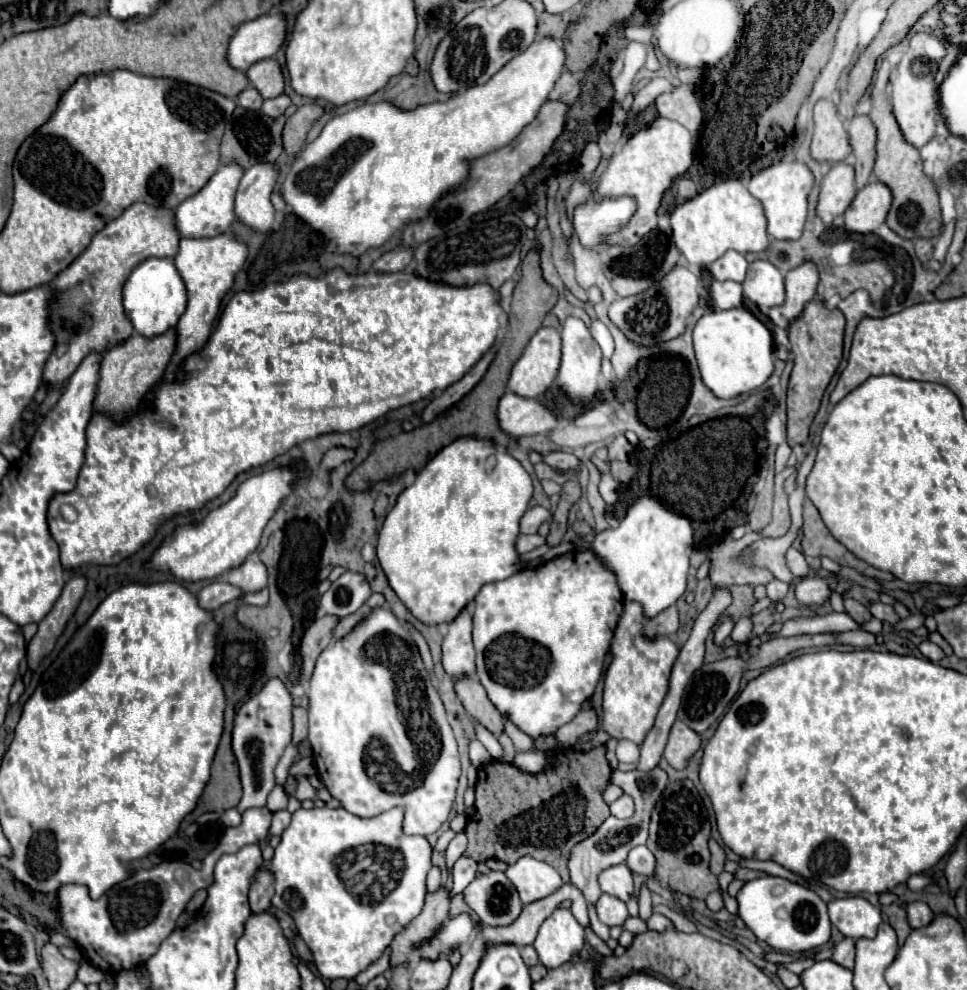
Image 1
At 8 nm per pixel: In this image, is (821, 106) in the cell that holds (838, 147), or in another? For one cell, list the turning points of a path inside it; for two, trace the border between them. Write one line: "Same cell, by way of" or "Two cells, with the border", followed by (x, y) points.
Same cell, by way of (837, 127)

